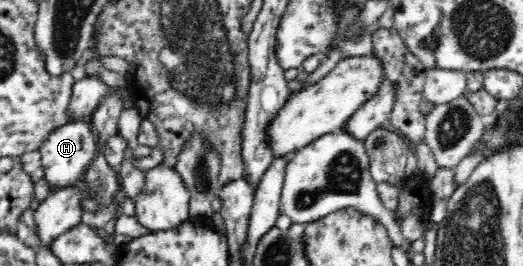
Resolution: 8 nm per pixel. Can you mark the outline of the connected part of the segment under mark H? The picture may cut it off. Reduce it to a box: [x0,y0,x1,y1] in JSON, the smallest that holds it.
[39,119,96,187]

